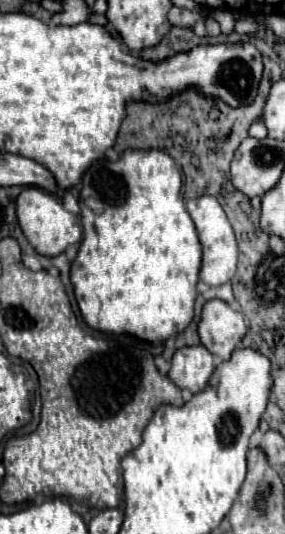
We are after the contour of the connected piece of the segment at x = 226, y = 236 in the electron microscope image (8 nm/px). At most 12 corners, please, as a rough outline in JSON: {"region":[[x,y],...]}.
{"region":[[213,196],[187,202],[203,244],[201,280],[237,274],[237,236]]}

